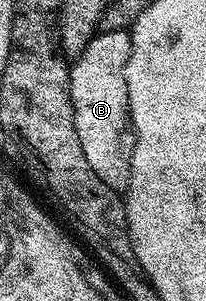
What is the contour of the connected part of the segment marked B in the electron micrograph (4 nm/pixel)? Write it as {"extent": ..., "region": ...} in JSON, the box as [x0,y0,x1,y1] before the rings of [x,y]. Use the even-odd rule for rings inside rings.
{"extent":[70,30,136,190],"region":[[[127,30],[97,32],[70,65],[70,98],[74,108],[76,135],[84,147],[92,171],[108,183],[108,187],[125,190],[130,183],[132,155],[136,130],[130,120],[126,64],[130,54],[130,34]]]}

